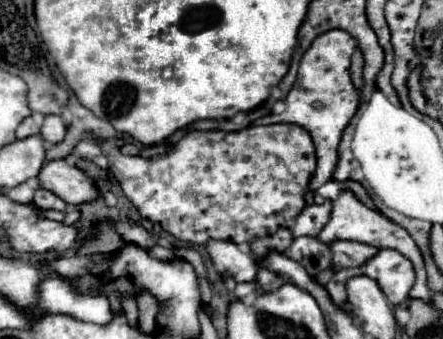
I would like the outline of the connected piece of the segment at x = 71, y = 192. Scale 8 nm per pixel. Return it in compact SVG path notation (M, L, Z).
M50 160L38 172L40 188L46 188L60 196L66 204L84 204L98 196L92 180L66 160Z

